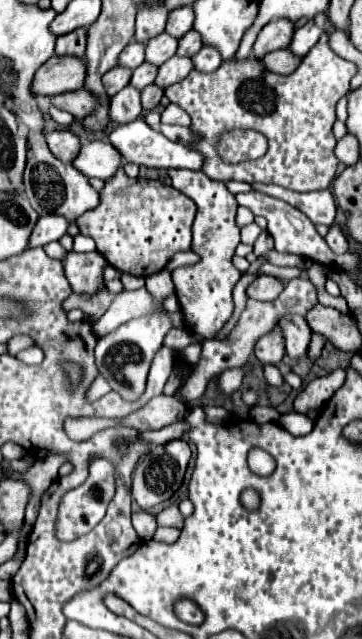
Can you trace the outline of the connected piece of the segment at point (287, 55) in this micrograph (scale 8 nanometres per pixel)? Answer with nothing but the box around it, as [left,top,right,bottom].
[263,50,301,74]

